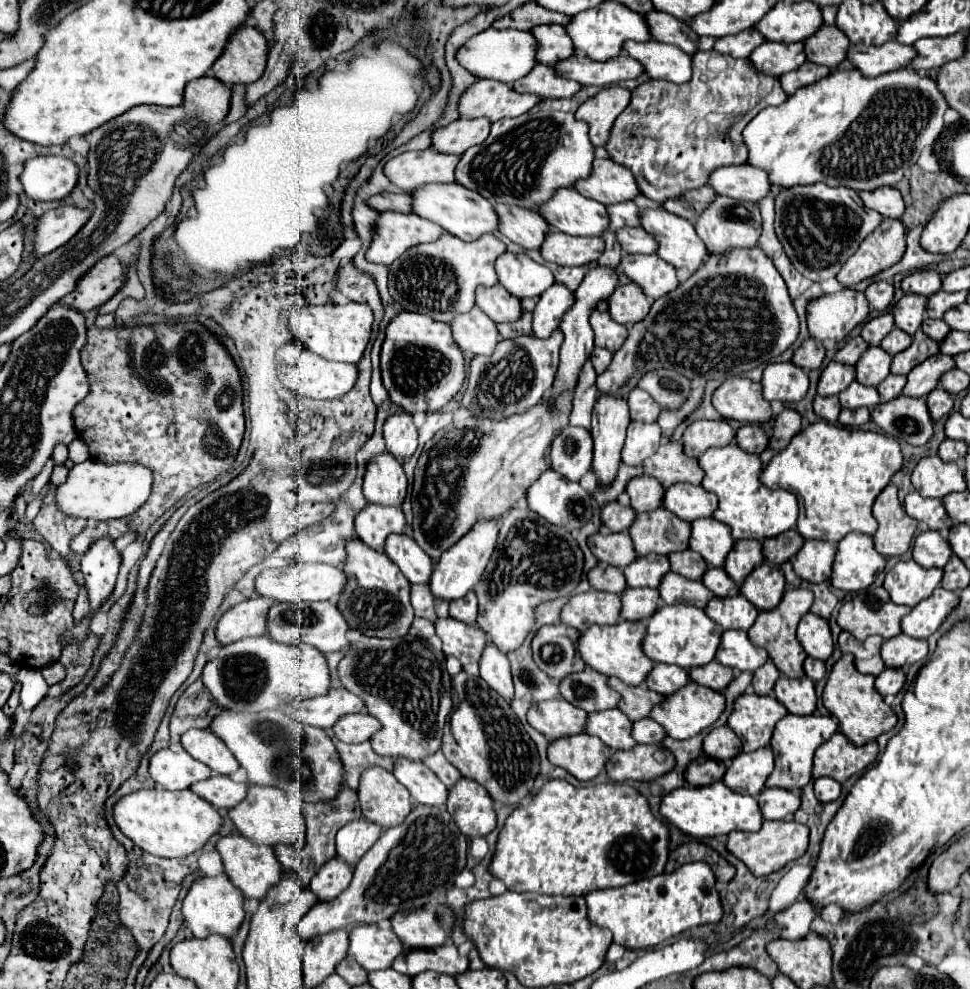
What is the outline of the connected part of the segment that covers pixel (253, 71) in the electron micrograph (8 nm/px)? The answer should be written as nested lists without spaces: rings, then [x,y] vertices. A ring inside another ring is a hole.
[[[253,26],[241,28],[229,40],[223,56],[213,64],[211,76],[225,86],[251,84],[263,76],[267,52],[267,40],[259,30]]]

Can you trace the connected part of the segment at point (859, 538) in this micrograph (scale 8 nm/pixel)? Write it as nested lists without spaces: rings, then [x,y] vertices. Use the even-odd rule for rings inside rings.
[[[849,534],[839,542],[831,584],[843,592],[859,592],[875,582],[875,574],[883,572],[887,560],[873,548],[867,534]]]

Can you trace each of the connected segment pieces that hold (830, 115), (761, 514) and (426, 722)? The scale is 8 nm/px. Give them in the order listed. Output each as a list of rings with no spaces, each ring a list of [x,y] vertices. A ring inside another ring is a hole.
[[[857,68],[835,70],[815,84],[799,88],[785,104],[761,110],[743,130],[743,138],[749,148],[749,164],[769,172],[775,186],[791,188],[825,182],[827,186],[847,186],[857,192],[875,190],[879,186],[895,186],[917,164],[919,154],[939,140],[947,108],[937,82],[915,70],[905,68],[875,78],[861,76]]]
[[[731,442],[729,446],[707,450],[703,456],[699,456],[699,466],[705,472],[703,488],[719,498],[719,508],[715,510],[713,518],[731,526],[731,534],[735,540],[765,540],[795,528],[797,498],[791,492],[769,490],[761,484],[759,476],[763,472],[763,466],[759,456],[743,452],[735,442]]]
[[[409,634],[393,640],[363,638],[361,642],[351,644],[349,652],[341,660],[339,678],[349,692],[365,700],[367,712],[383,724],[383,730],[371,738],[375,754],[389,756],[393,760],[407,758],[423,762],[441,748],[443,726],[453,706],[451,676],[445,670],[445,656],[439,648]]]

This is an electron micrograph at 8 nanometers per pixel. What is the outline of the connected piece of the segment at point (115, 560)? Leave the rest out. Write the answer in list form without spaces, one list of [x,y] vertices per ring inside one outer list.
[[[107,536],[93,540],[89,550],[83,554],[81,572],[85,576],[85,588],[89,590],[91,610],[97,610],[101,606],[101,600],[113,592],[119,564],[121,556],[113,546],[113,540]]]

